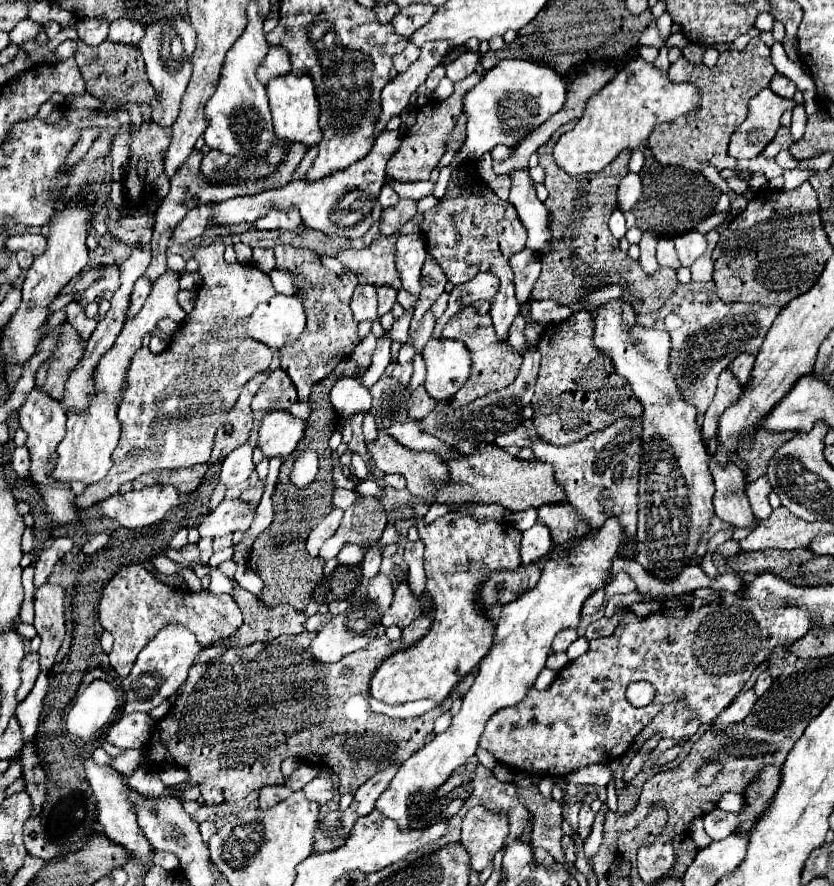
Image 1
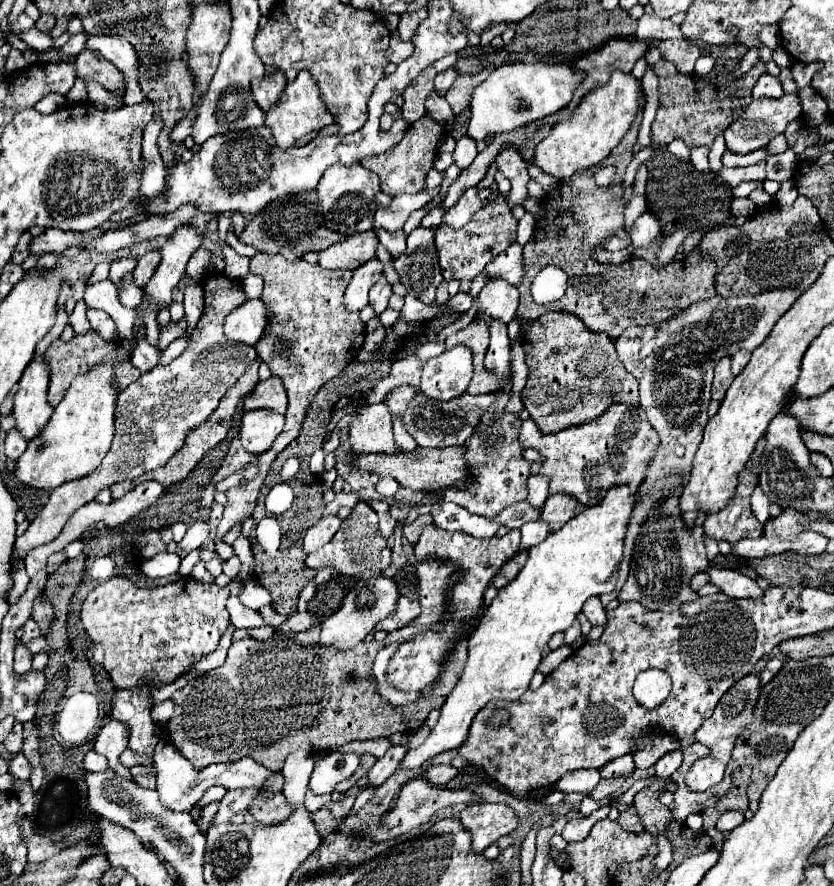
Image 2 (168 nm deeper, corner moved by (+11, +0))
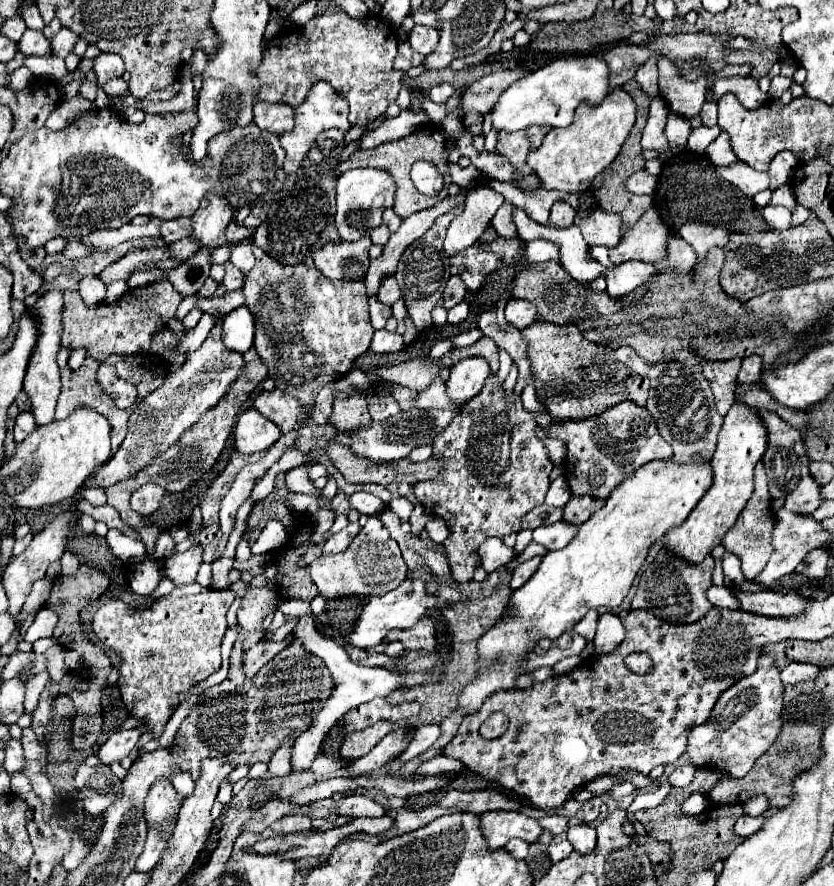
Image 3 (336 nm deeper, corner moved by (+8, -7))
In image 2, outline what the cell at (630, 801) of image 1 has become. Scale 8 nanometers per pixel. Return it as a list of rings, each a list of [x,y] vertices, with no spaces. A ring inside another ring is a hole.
[[[627,807],[625,811],[619,811],[619,817],[617,817],[617,823],[625,829],[625,831],[635,831],[635,833],[641,833],[643,831],[643,823],[639,821],[637,817],[637,811],[635,807]]]

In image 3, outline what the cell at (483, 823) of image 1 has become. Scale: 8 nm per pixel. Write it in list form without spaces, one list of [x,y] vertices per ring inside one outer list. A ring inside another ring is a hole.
[[[488,812],[480,818],[490,848],[502,848],[510,838],[536,842],[542,834],[542,826],[538,824],[538,820],[522,812]]]

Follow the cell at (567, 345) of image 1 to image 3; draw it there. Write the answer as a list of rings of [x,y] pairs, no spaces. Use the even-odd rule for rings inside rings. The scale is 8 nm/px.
[[[540,320],[528,330],[522,330],[522,336],[528,340],[536,396],[558,422],[592,418],[624,400],[634,400],[636,404],[646,406],[650,380],[630,372],[618,362],[612,348],[588,342],[576,326],[556,326]]]

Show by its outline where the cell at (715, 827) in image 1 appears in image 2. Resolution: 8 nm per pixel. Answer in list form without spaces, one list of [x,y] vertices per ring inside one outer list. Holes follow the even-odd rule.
[[[725,811],[721,813],[721,817],[717,819],[715,829],[717,831],[733,831],[737,825],[741,825],[745,821],[745,815],[739,811]]]

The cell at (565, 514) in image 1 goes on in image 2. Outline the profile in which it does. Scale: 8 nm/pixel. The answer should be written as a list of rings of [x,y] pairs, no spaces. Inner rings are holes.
[[[557,493],[557,495],[549,495],[545,505],[541,507],[541,515],[539,519],[545,521],[549,525],[549,531],[555,533],[559,531],[567,521],[571,521],[577,513],[581,513],[585,507],[581,503],[577,503],[573,497],[565,495],[565,493]]]

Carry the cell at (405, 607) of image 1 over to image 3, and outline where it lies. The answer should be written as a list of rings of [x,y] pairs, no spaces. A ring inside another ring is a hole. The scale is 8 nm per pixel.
[[[424,618],[424,622],[418,622],[412,630],[392,630],[388,632],[388,640],[402,642],[406,650],[414,652],[432,652],[436,646],[436,628],[430,618]]]

